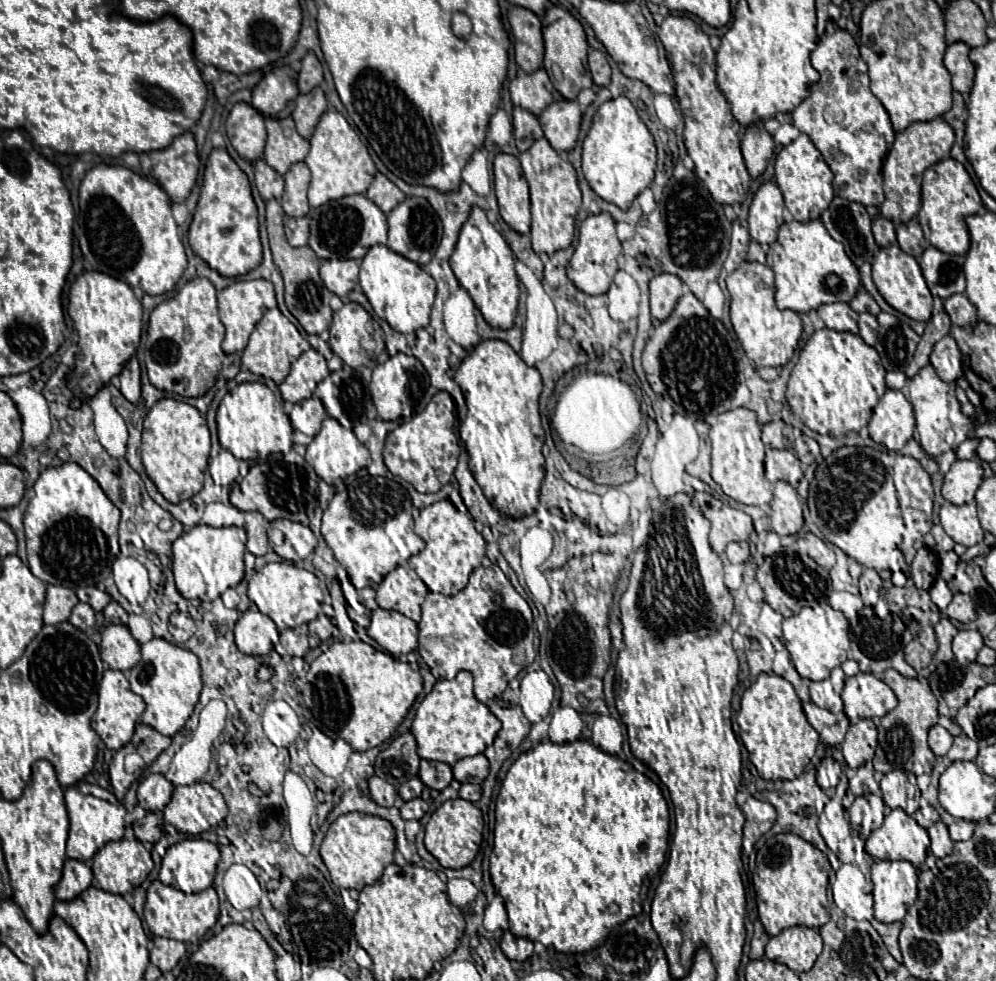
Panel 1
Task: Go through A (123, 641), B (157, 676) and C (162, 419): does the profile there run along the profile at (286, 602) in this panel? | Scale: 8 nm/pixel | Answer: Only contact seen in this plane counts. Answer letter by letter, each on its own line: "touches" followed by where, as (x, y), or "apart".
A: apart
B: apart
C: apart

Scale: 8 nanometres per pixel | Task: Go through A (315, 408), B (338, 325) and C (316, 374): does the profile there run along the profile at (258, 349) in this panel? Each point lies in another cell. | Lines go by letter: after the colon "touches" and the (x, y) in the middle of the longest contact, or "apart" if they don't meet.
A: apart
B: apart
C: touches (292, 363)

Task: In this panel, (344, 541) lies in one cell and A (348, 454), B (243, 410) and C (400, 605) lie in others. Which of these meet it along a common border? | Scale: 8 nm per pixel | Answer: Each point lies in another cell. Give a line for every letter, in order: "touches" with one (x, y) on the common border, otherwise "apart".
A: touches (353, 474)
B: apart
C: touches (385, 576)

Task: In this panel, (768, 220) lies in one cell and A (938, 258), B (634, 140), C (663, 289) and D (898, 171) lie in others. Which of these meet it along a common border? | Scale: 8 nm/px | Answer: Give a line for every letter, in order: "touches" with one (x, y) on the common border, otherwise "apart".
A: apart
B: apart
C: apart
D: apart

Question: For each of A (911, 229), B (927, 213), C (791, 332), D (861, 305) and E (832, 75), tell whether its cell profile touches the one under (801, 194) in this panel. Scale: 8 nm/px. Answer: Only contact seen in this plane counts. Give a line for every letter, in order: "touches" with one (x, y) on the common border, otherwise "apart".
A: apart
B: apart
C: apart
D: apart
E: touches (823, 159)

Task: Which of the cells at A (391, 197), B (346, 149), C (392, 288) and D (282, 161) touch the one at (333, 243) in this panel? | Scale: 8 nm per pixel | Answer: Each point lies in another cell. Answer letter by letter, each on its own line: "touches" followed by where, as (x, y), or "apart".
A: touches (375, 205)
B: touches (338, 199)
C: touches (370, 247)
D: apart

